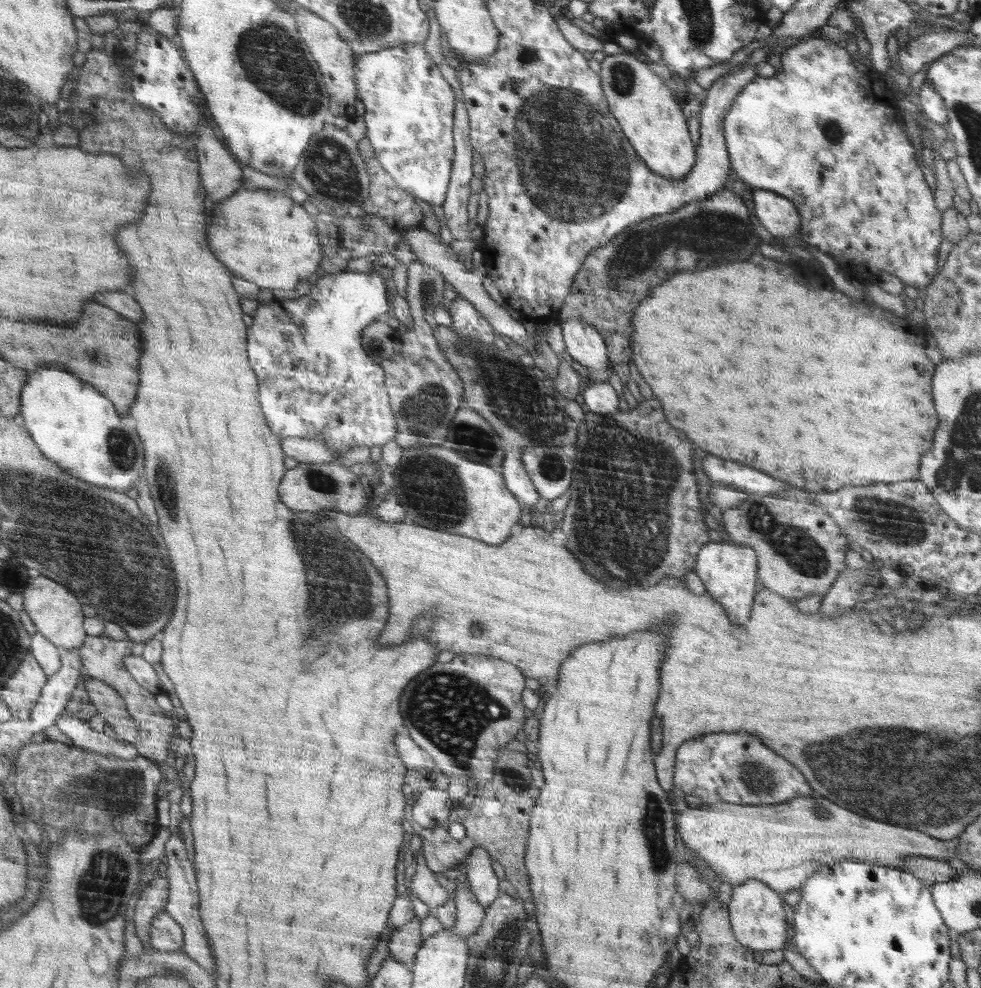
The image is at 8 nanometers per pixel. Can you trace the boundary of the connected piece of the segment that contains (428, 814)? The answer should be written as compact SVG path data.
M435 786L422 791L412 809L415 827L434 830L448 821L453 806L449 797L448 791L440 790Z

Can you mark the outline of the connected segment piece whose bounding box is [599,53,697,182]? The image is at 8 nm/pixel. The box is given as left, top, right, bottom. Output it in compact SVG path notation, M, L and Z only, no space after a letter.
M627 53L606 56L601 64L604 94L636 154L661 178L683 182L695 168L697 152L672 90L662 84L646 63Z

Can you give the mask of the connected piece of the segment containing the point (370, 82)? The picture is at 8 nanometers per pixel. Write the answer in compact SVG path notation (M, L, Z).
M424 44L396 46L360 55L355 82L360 82L367 114L366 139L370 140L377 159L400 189L441 206L451 185L452 116L454 92L442 78L438 66L426 56Z

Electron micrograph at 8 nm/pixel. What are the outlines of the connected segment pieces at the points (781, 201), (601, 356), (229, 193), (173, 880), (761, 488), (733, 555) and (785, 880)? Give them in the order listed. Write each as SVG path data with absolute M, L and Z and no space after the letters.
M756 189L752 202L755 215L770 234L785 235L792 239L798 237L803 226L802 214L791 199L771 190Z
M576 318L560 324L565 342L565 352L576 362L594 370L608 370L611 365L603 335L584 320Z
M202 122L195 144L200 155L203 186L218 205L244 189L243 165L236 160L223 142L220 132L211 124Z
M172 833L170 842L166 844L167 858L165 861L164 875L166 879L170 880L170 900L167 904L166 911L168 911L185 930L185 947L183 952L190 955L196 962L199 962L208 968L208 970L216 970L216 956L208 938L208 930L204 926L204 919L200 912L202 904L202 893L200 893L199 878L195 866L192 866L192 860L188 858L188 850L182 837Z
M704 456L702 468L712 478L714 484L731 485L748 493L772 494L772 492L782 492L782 490L796 487L792 484L786 484L782 480L776 480L760 470L742 466L738 462L722 460L716 456Z
M710 542L699 551L698 561L695 565L695 572L698 578L704 583L706 592L716 602L728 610L732 616L732 622L736 626L744 624L750 618L752 604L754 604L754 594L756 594L756 554L750 546L736 545L734 542Z
M816 794L796 796L778 805L702 805L687 809L677 817L681 842L733 887L756 880L786 893L802 888L822 865L858 859L905 868L908 857L922 855L948 862L954 855L944 840L918 830L862 818Z

